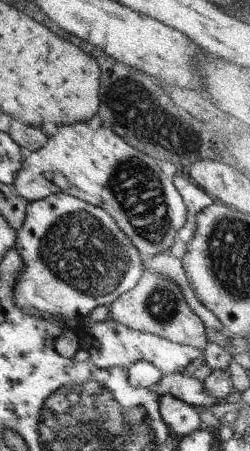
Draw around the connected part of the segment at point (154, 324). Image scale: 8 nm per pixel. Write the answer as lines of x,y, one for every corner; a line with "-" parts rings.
144,270
144,274
140,275
140,280
136,281
136,286
134,285
134,288
115,298
108,308
110,319
114,319
129,329
152,333
173,343
190,345
201,351
205,347
207,338
204,326
186,304
180,287
174,284
173,280

